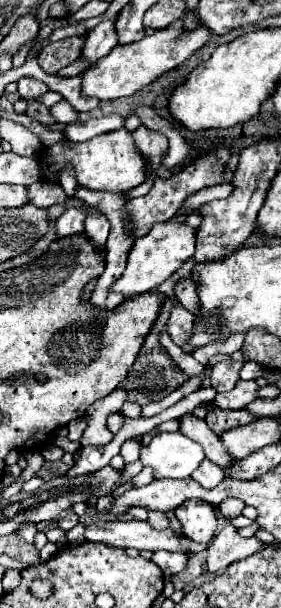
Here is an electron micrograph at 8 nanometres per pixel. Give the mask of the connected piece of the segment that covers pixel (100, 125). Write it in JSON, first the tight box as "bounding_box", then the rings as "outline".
{"bounding_box":[62,113,124,141],"outline":[[[112,113],[112,115],[106,115],[106,117],[98,117],[98,119],[88,119],[88,121],[76,121],[76,123],[70,123],[64,127],[62,135],[68,139],[68,141],[88,141],[96,135],[102,135],[102,133],[108,133],[108,131],[114,131],[114,129],[120,129],[124,127],[124,117]]]}

